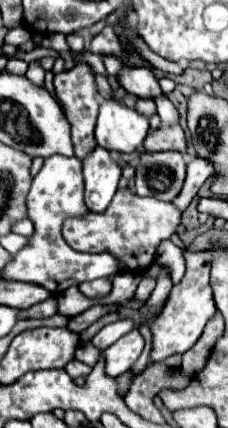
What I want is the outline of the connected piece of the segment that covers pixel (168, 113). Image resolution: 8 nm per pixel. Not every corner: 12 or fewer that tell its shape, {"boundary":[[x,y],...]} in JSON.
{"boundary":[[165,95],[155,97],[163,123],[179,123],[177,109]]}

